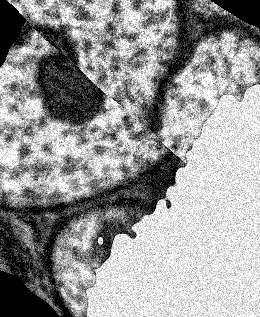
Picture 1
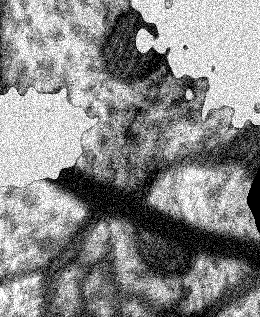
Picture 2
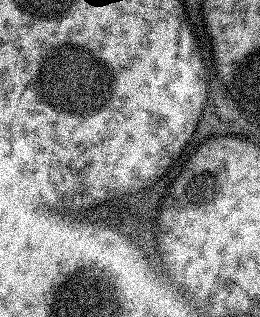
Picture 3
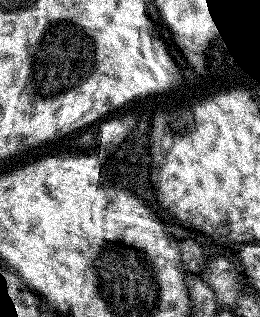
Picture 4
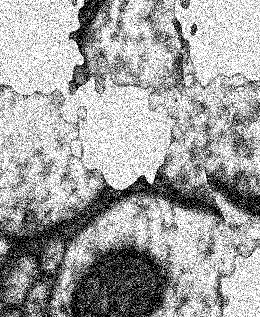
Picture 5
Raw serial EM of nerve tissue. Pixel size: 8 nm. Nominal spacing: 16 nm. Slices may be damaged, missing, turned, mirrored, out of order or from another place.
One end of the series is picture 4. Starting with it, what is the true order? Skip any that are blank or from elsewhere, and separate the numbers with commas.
4, 5, 2, 1, 3

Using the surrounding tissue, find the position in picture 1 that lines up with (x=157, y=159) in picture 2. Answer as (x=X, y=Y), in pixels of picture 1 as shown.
(x=147, y=105)

